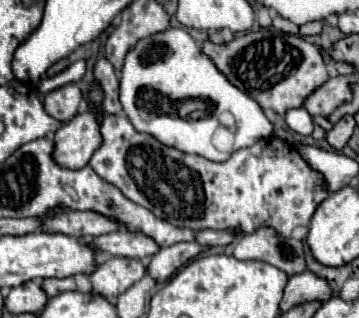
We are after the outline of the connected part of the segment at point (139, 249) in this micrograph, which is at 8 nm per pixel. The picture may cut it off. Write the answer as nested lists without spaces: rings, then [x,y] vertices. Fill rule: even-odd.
[[[117,230],[111,232],[109,236],[99,236],[91,244],[97,252],[107,252],[113,256],[125,256],[137,260],[151,258],[159,252],[159,244],[151,236],[129,230]]]

